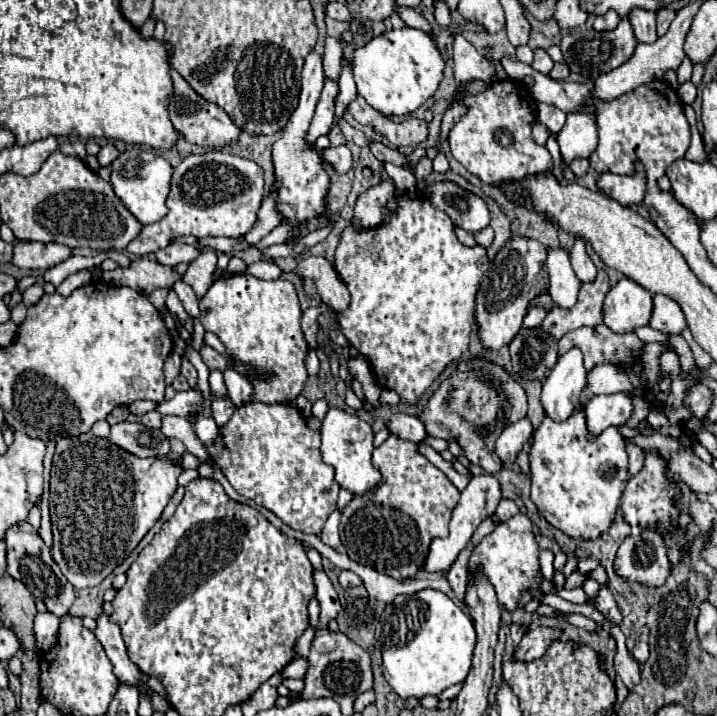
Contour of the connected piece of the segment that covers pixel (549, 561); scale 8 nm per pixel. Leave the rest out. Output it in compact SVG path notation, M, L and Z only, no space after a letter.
M543 549L541 551L541 555L539 555L539 559L541 559L541 571L543 571L543 575L551 581L553 579L553 553L551 551L547 551L547 549Z

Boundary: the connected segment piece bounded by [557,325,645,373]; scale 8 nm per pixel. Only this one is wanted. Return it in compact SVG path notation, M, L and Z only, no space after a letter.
M607 325L597 327L579 327L569 331L559 339L559 355L567 353L573 347L579 347L585 359L587 373L603 363L611 363L617 367L629 365L641 357L641 349L645 343L635 335L617 335Z

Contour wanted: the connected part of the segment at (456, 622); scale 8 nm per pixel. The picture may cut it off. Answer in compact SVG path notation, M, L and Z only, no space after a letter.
M423 589L413 595L397 595L377 623L375 639L383 651L385 681L401 699L441 695L447 687L463 683L475 649L475 627L471 617L445 593Z

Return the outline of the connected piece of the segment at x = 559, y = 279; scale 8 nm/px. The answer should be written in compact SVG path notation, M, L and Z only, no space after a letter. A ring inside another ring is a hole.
M555 247L547 251L547 271L549 271L549 293L559 303L559 307L573 307L579 293L579 277L569 263L569 251Z

